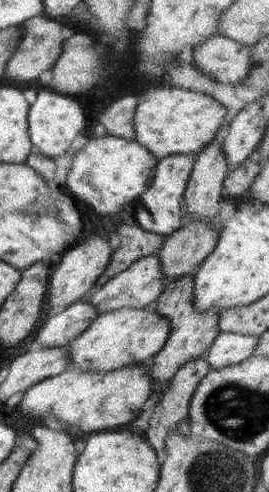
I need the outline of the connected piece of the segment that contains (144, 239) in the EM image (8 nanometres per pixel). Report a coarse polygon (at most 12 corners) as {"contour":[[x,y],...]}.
{"contour":[[127,224],[95,289],[139,258],[158,252],[163,235]]}

